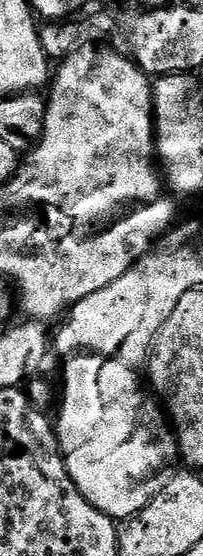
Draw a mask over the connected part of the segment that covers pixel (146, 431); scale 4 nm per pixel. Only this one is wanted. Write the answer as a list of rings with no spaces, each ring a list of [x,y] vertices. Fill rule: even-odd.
[[[75,354],[65,364],[62,392],[60,388],[62,409],[58,412],[58,420],[56,416],[56,431],[68,474],[72,482],[76,482],[76,490],[84,494],[91,506],[106,516],[114,517],[115,521],[124,521],[144,510],[148,502],[152,502],[154,495],[162,488],[163,477],[175,467],[174,460],[176,464],[180,456],[175,433],[168,423],[167,413],[157,399],[148,395],[144,384],[142,389],[142,384],[134,373],[137,371],[131,365],[93,354]]]

